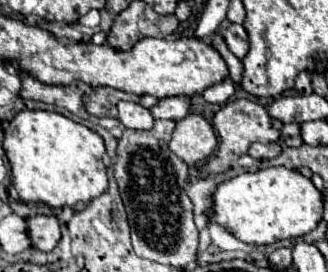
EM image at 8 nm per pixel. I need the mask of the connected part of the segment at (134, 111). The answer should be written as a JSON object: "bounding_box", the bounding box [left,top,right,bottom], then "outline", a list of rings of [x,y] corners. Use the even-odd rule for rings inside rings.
{"bounding_box":[117,102,155,130],"outline":[[[117,102],[117,120],[125,128],[133,130],[151,130],[155,120],[151,118],[151,112],[135,102]]]}

